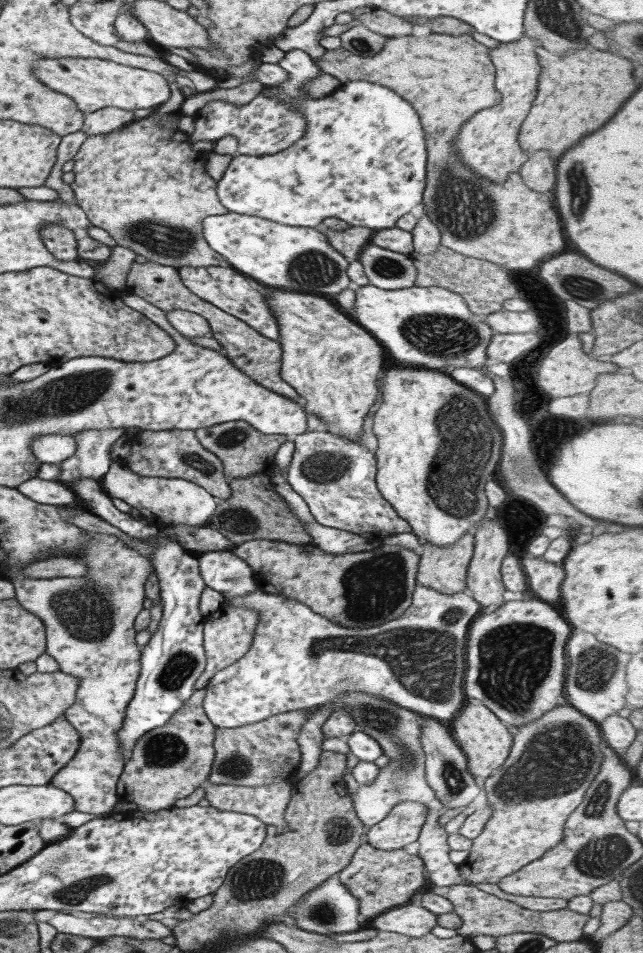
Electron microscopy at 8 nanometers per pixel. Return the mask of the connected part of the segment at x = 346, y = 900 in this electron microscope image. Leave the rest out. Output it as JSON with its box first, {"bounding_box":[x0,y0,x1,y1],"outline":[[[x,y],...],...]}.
{"bounding_box":[290,877,359,935],"outline":[[[337,877],[324,879],[323,884],[316,885],[307,896],[290,908],[293,911],[294,926],[305,932],[329,935],[330,933],[350,933],[359,930],[359,923],[355,919],[358,914],[356,898],[343,886]]]}

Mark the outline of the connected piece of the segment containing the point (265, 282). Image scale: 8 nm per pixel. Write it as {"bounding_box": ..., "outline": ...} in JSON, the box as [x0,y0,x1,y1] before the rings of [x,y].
{"bounding_box":[201,212,349,295],"outline":[[[227,212],[206,216],[201,222],[201,234],[211,250],[217,252],[231,269],[249,276],[263,287],[309,295],[338,295],[349,287],[348,263],[329,246],[319,227],[291,227],[257,216]]]}

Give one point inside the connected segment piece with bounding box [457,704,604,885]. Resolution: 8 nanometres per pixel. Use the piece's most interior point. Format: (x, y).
(552, 760)

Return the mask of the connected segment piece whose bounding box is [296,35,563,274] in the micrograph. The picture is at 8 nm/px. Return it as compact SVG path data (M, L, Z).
M447 35L441 36L401 36L388 37L385 46L377 54L370 57L355 56L343 47L334 50L326 50L315 66L319 68L320 74L307 80L296 91L305 97L318 99L332 93L339 84L350 80L365 80L379 86L385 86L399 94L403 100L407 100L423 126L425 132L425 146L427 146L427 166L425 176L425 186L422 192L422 203L425 215L431 223L439 229L439 244L453 252L457 252L465 257L483 260L503 267L510 272L532 272L537 266L547 258L562 253L563 236L559 228L557 214L551 206L553 198L547 198L545 192L531 190L526 184L521 182L518 171L510 172L507 180L501 184L489 182L479 178L470 168L467 168L453 152L453 138L461 124L469 120L475 112L499 104L501 96L493 88L494 66L489 62L487 52L489 49L476 41L469 40L471 48L463 48L465 54L459 54L461 66L455 70L455 64L447 66L447 46L443 42L449 42Z

